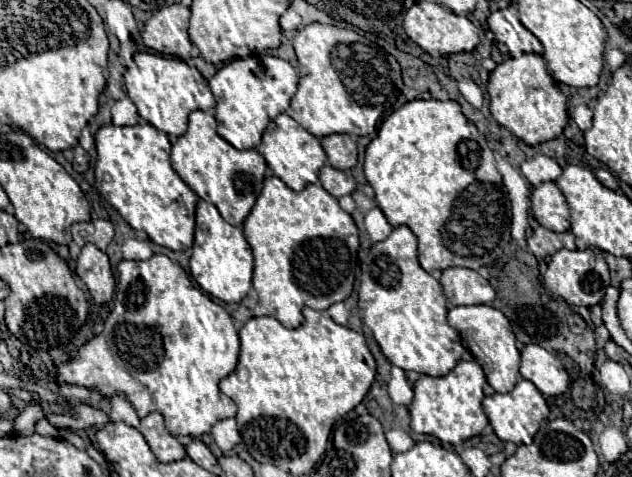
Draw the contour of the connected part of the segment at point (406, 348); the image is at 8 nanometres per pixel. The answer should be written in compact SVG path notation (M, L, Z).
M397 226L389 238L371 246L367 260L361 264L361 284L359 284L359 316L363 324L373 332L387 360L401 370L419 372L427 376L445 376L461 360L463 344L459 334L447 324L447 298L437 278L427 274L417 256L417 238L407 226Z

